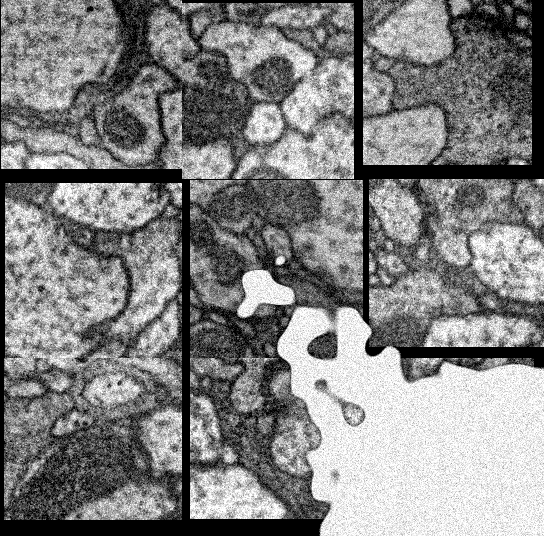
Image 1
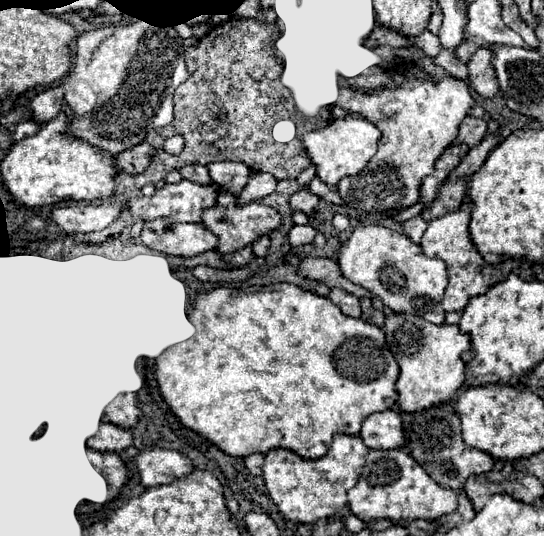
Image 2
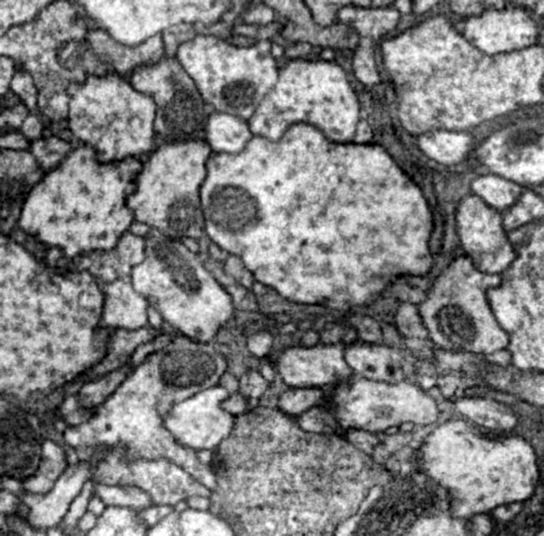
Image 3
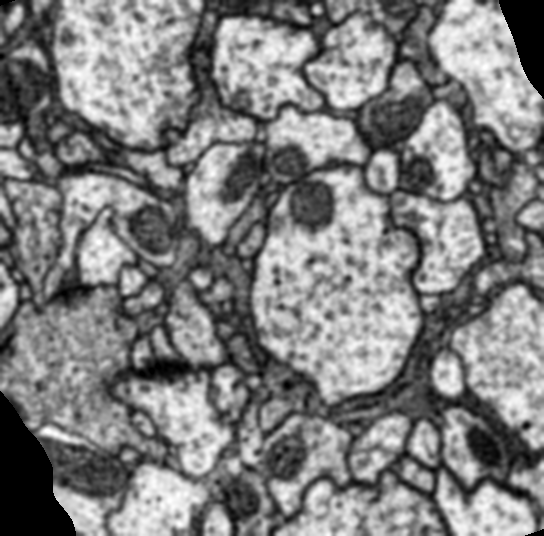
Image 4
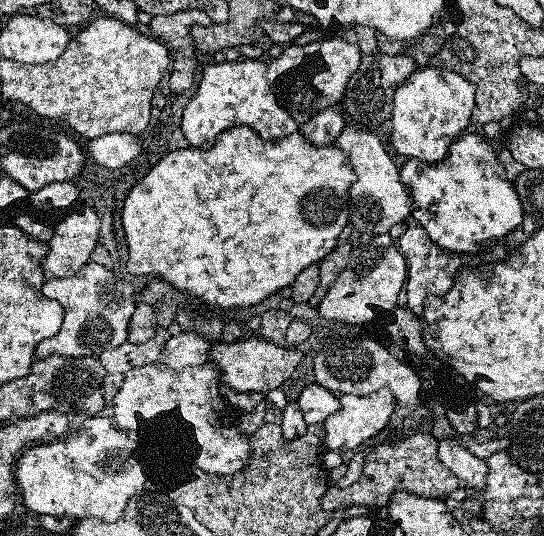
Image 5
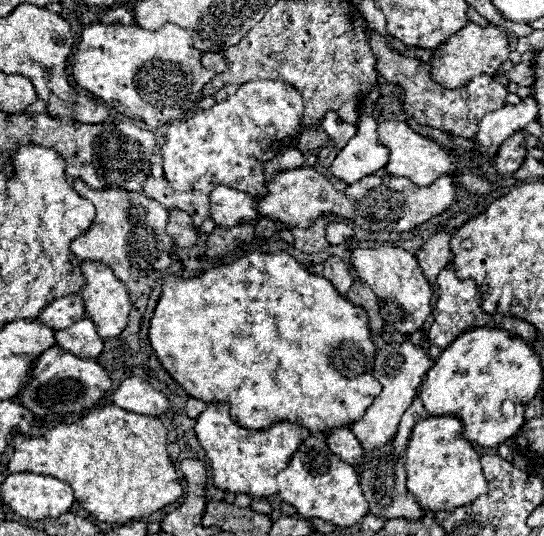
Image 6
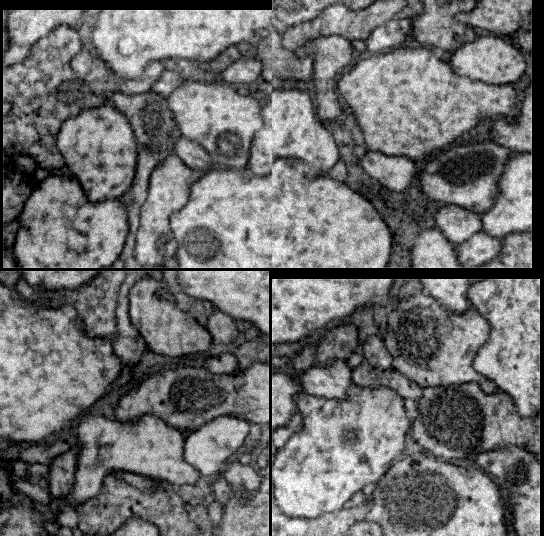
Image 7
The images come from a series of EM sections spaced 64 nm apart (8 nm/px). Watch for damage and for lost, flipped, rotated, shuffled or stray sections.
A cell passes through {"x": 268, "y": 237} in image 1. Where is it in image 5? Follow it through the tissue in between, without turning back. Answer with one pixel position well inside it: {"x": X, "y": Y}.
{"x": 305, "y": 284}

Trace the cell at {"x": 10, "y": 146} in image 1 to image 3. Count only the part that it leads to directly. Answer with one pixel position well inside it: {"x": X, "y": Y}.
{"x": 324, "y": 365}

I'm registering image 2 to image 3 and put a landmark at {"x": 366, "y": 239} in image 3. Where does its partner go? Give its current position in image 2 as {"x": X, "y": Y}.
{"x": 227, "y": 360}

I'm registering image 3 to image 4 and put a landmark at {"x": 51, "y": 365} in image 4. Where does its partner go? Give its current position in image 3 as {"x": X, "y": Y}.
{"x": 280, "y": 509}

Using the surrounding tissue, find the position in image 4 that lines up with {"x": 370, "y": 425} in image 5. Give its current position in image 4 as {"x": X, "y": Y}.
{"x": 91, "y": 238}

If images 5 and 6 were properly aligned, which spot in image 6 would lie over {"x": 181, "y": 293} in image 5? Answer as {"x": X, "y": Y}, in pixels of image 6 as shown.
{"x": 212, "y": 258}

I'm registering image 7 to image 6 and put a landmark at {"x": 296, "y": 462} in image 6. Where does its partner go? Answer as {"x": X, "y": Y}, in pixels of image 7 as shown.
{"x": 245, "y": 138}

